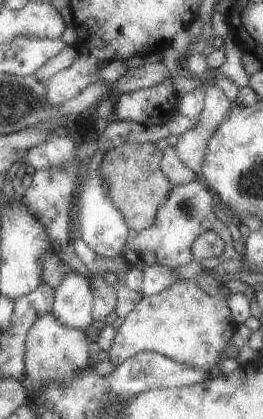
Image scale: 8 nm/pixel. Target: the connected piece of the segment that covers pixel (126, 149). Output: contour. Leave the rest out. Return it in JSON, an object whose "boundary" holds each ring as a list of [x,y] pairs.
{"boundary":[[[128,141],[107,150],[97,168],[106,196],[118,209],[126,228],[141,231],[154,222],[156,209],[166,198],[171,184],[160,172],[162,153],[153,143],[129,143]]]}

